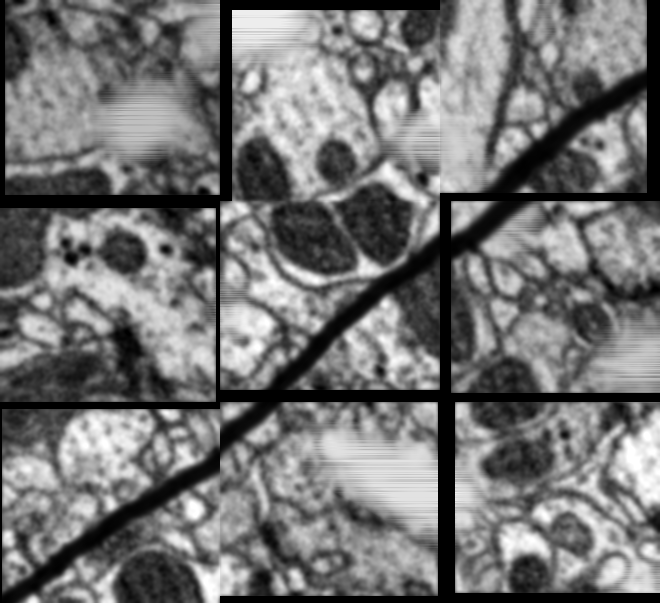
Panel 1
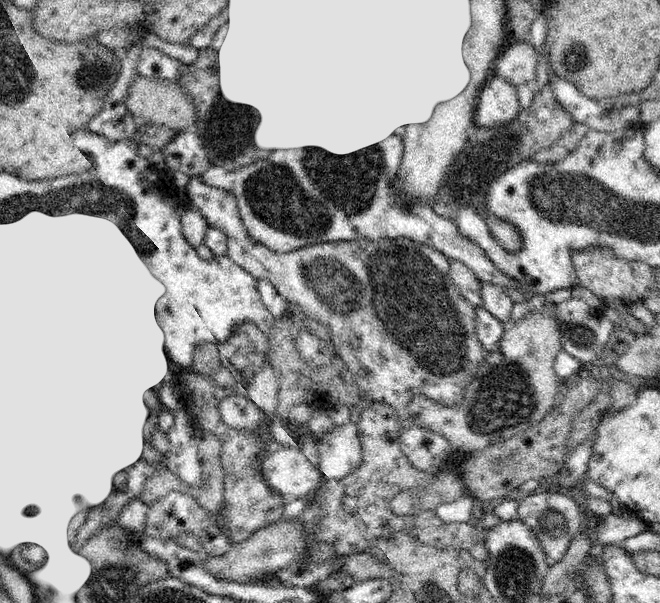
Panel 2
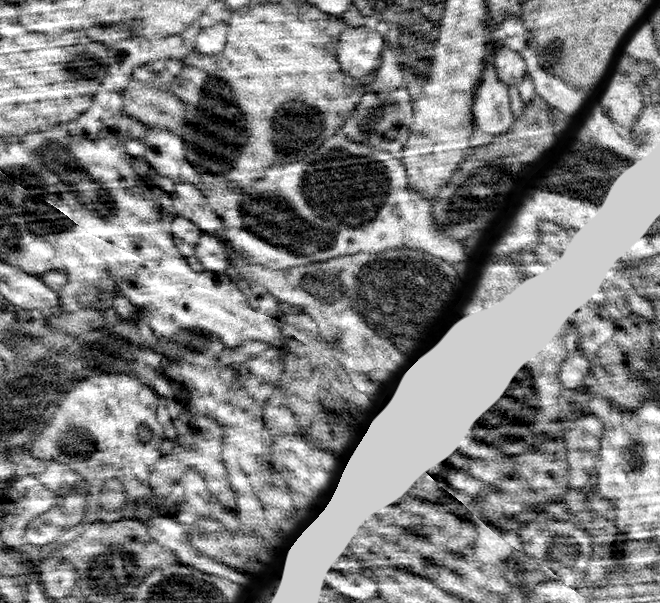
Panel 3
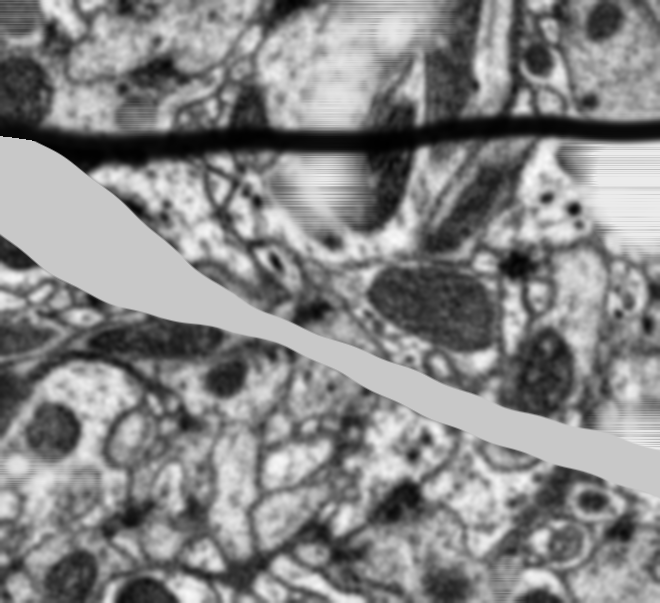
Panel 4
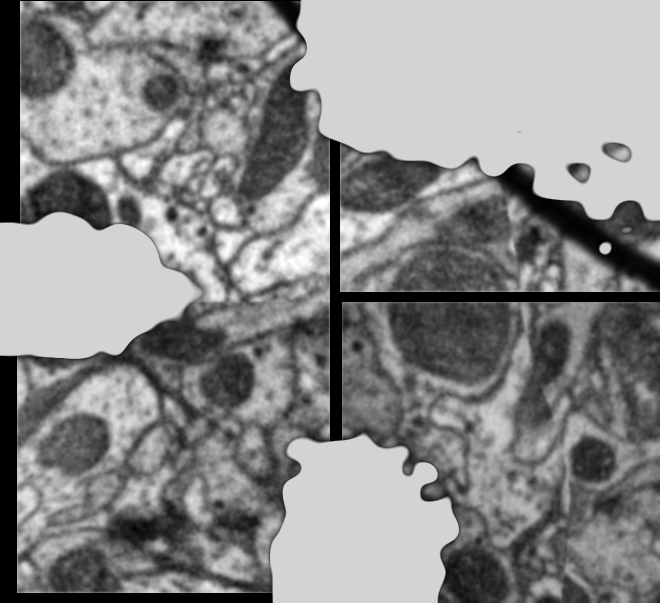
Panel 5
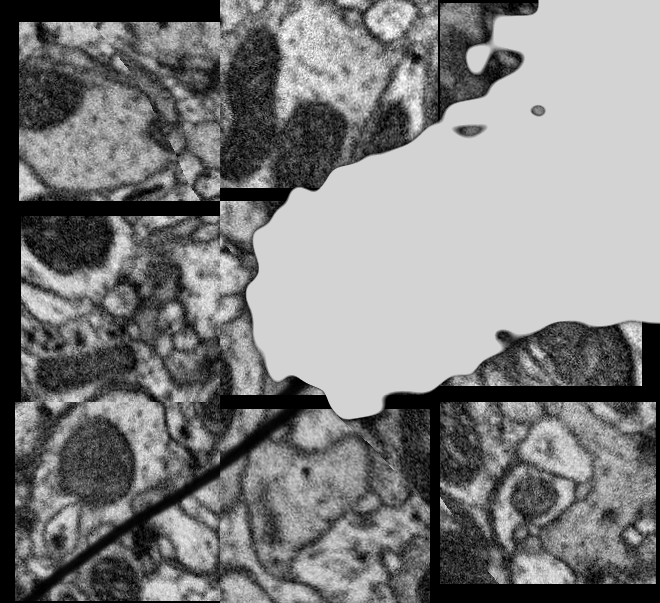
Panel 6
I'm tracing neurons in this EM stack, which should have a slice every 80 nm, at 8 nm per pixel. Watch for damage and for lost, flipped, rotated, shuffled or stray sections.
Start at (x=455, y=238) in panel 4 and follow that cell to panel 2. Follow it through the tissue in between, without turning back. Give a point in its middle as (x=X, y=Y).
(x=492, y=151)

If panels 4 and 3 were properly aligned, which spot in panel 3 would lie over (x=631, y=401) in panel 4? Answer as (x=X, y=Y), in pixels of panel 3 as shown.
(x=604, y=419)

